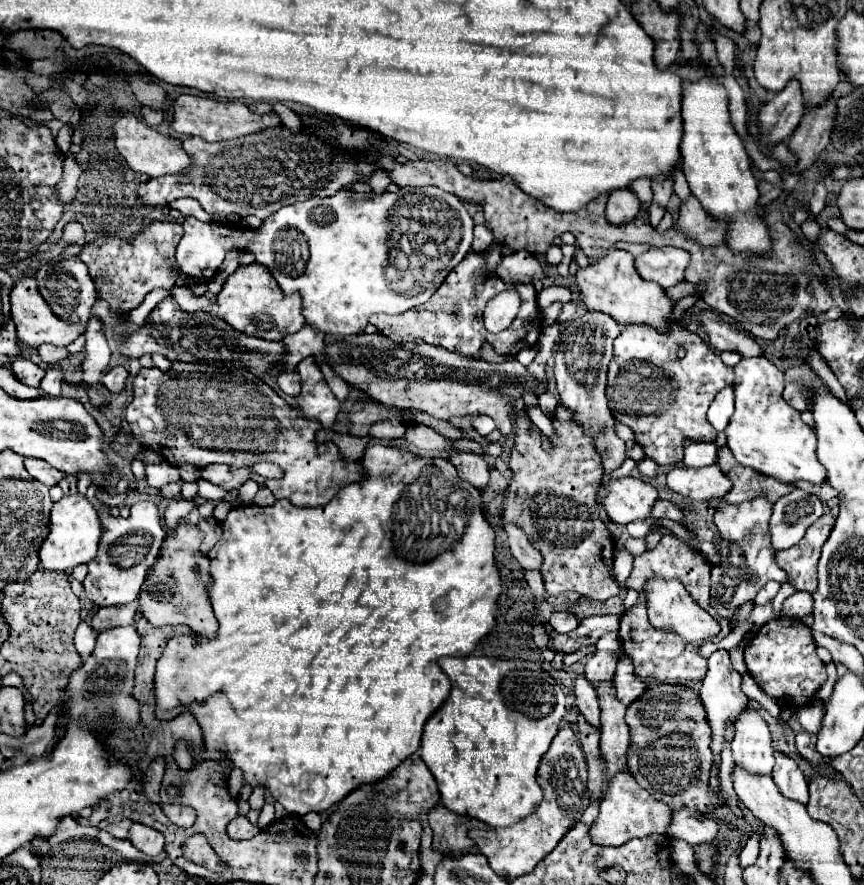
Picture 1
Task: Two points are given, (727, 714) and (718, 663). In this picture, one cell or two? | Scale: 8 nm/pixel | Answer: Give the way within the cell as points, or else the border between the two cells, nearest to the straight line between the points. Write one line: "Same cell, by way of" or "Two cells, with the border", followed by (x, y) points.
Same cell, by way of (714, 689)

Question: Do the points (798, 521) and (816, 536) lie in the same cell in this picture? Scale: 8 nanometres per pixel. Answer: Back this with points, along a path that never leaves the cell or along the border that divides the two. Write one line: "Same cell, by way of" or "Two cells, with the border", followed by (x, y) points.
Two cells, with the border (776, 551), (788, 549), (796, 545), (805, 536), (810, 526), (817, 525), (819, 517), (824, 515), (826, 510)

